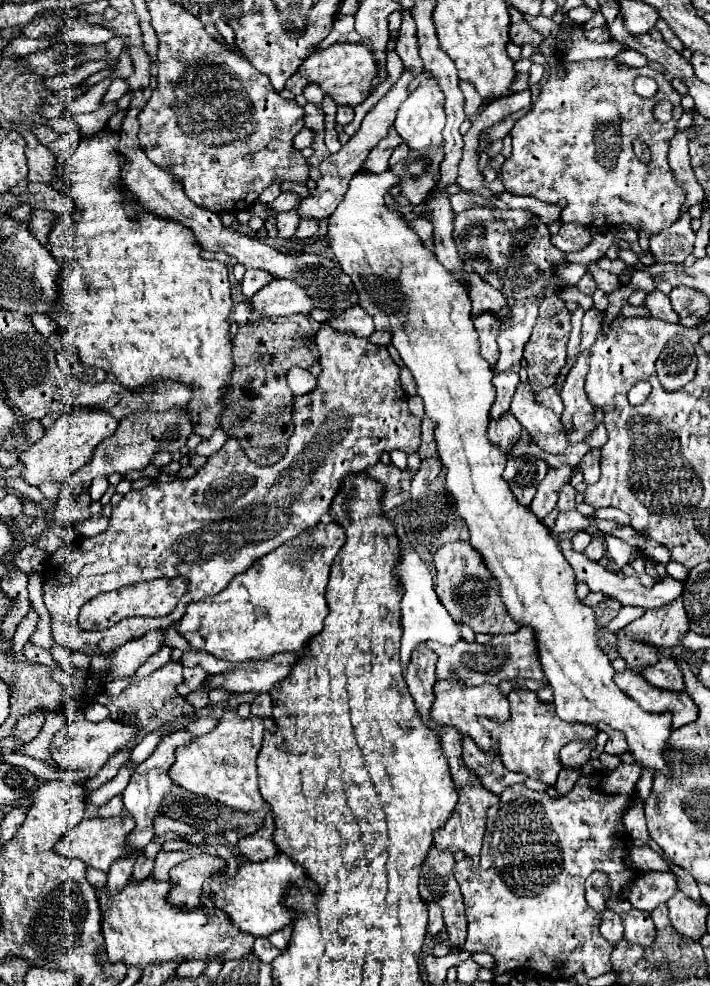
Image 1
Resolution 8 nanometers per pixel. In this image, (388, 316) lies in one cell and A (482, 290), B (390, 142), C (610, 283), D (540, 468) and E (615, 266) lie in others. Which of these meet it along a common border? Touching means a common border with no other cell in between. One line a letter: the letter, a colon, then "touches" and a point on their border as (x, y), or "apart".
A: touches (471, 303)
B: touches (374, 172)
C: apart
D: touches (510, 486)
E: apart

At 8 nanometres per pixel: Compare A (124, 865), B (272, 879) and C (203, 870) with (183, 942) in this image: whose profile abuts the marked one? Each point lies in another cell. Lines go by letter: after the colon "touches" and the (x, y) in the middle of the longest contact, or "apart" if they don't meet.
A: touches (117, 890)
B: touches (234, 923)
C: touches (174, 906)

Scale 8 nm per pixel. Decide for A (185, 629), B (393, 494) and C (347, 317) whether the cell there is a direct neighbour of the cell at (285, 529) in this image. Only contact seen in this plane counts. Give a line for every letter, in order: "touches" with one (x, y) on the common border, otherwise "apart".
A: touches (243, 570)
B: touches (372, 465)
C: touches (345, 332)

